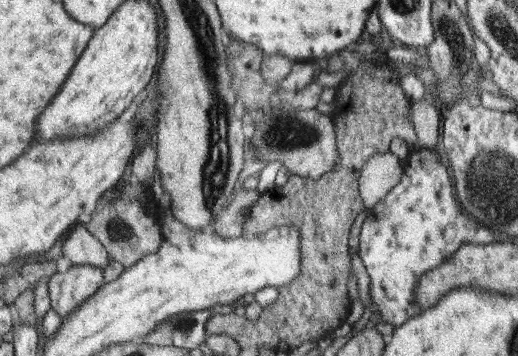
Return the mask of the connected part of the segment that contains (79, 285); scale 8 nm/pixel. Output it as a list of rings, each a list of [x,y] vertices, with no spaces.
[[[73,265],[65,273],[53,274],[47,283],[50,308],[65,321],[75,309],[79,309],[79,304],[85,303],[104,285],[103,271],[103,268],[92,265]]]

